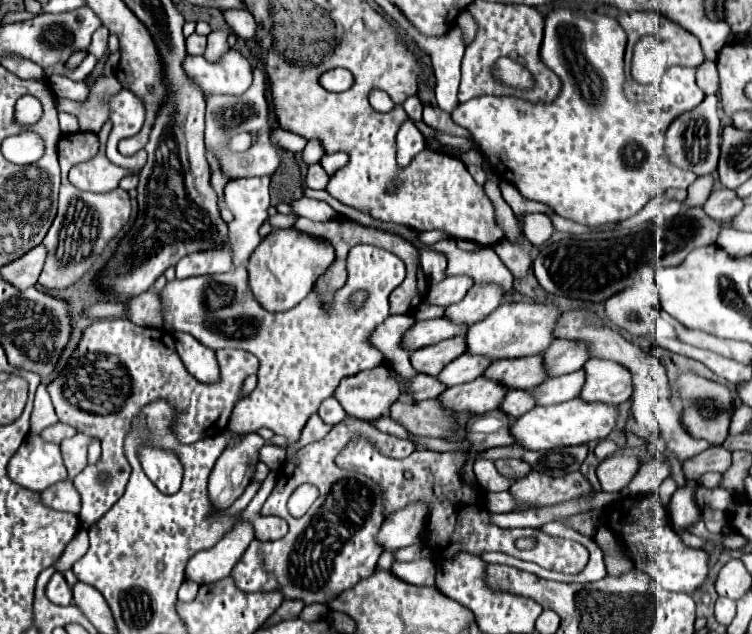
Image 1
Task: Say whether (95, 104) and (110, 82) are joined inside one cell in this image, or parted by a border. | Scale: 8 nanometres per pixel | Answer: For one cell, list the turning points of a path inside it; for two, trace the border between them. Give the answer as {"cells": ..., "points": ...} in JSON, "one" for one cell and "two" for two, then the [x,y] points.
{"cells":"one","points":[[100,92]]}

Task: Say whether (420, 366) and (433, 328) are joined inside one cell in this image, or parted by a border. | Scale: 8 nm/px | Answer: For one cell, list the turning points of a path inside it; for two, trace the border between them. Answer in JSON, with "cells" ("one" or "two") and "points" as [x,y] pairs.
{"cells":"two","points":[[410,352],[422,349],[422,347],[435,345],[440,343],[440,341],[444,341],[444,339],[449,339],[456,335],[464,336]]}

